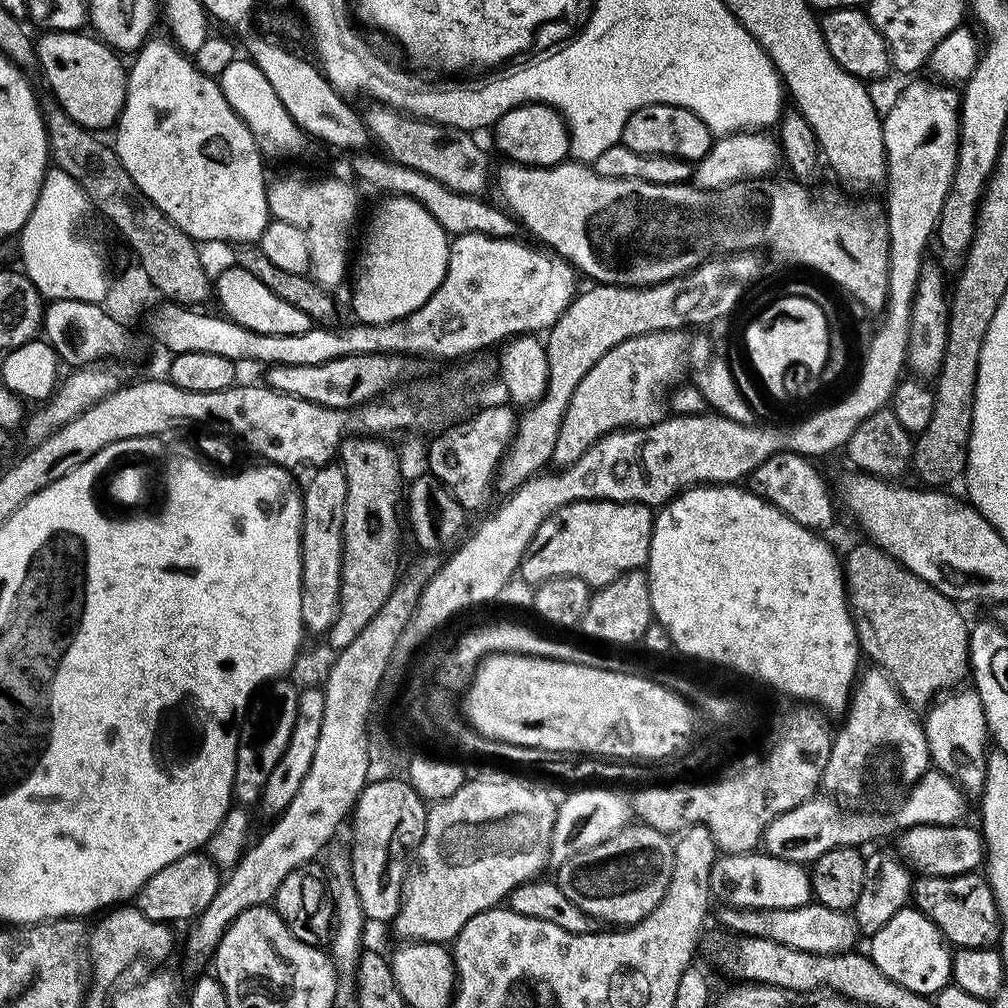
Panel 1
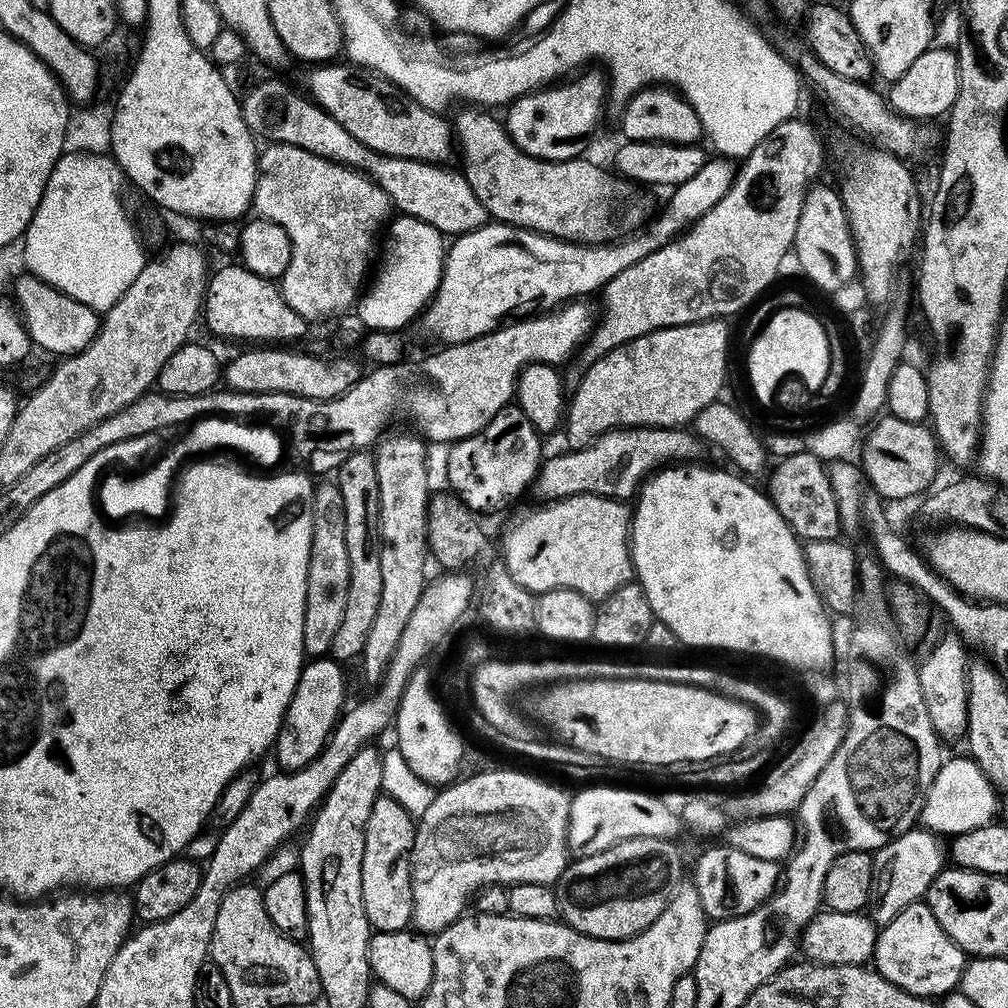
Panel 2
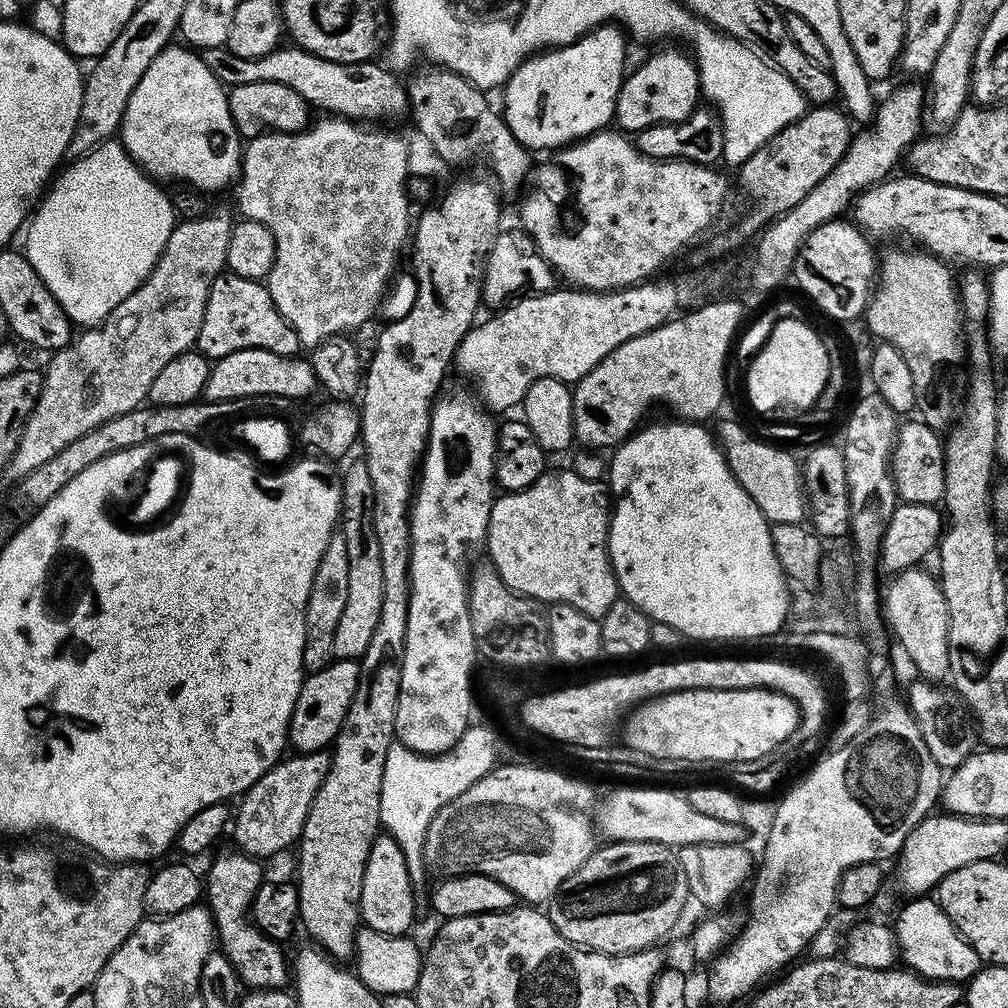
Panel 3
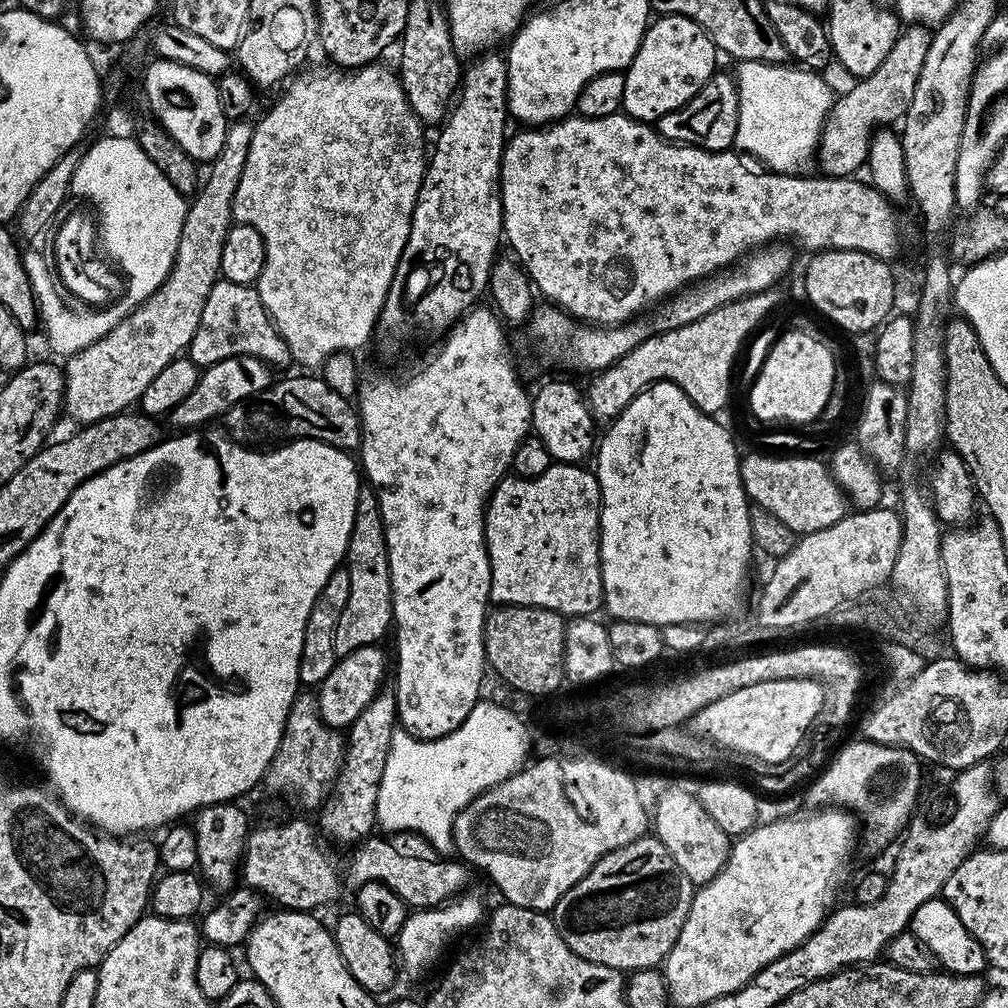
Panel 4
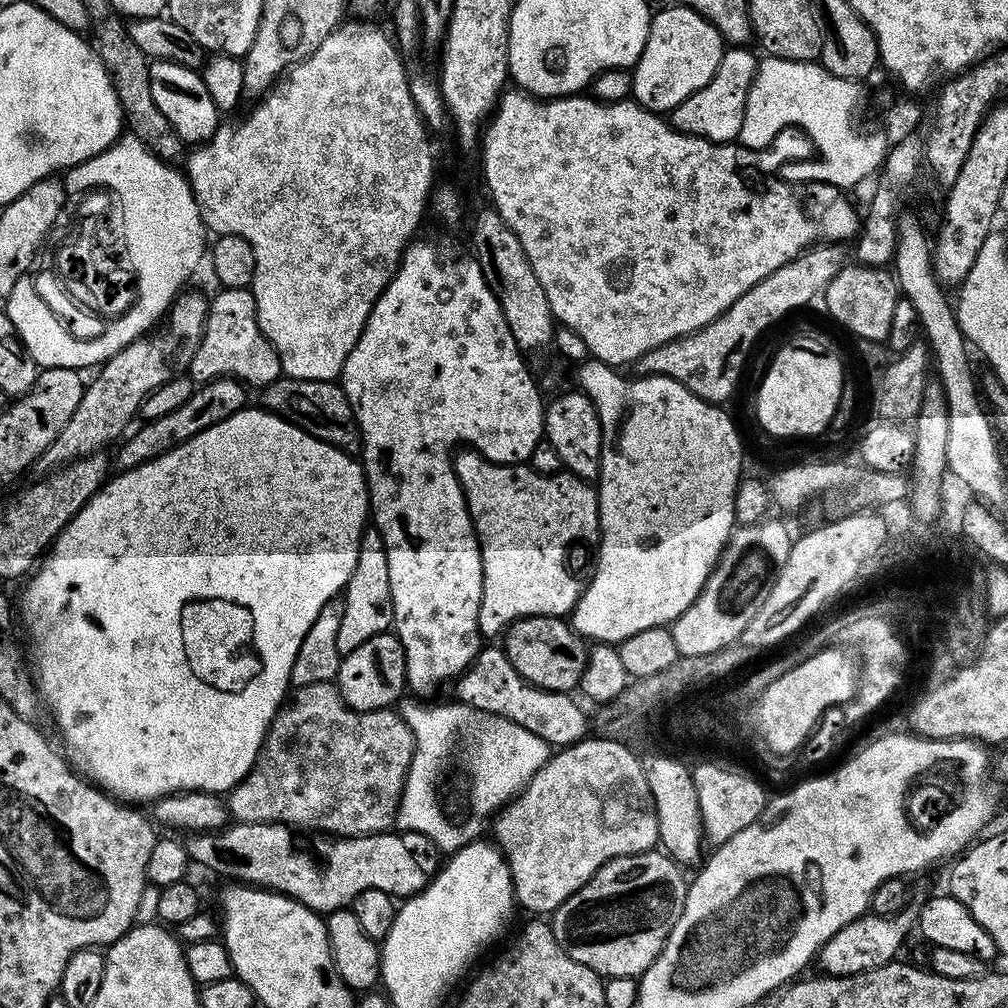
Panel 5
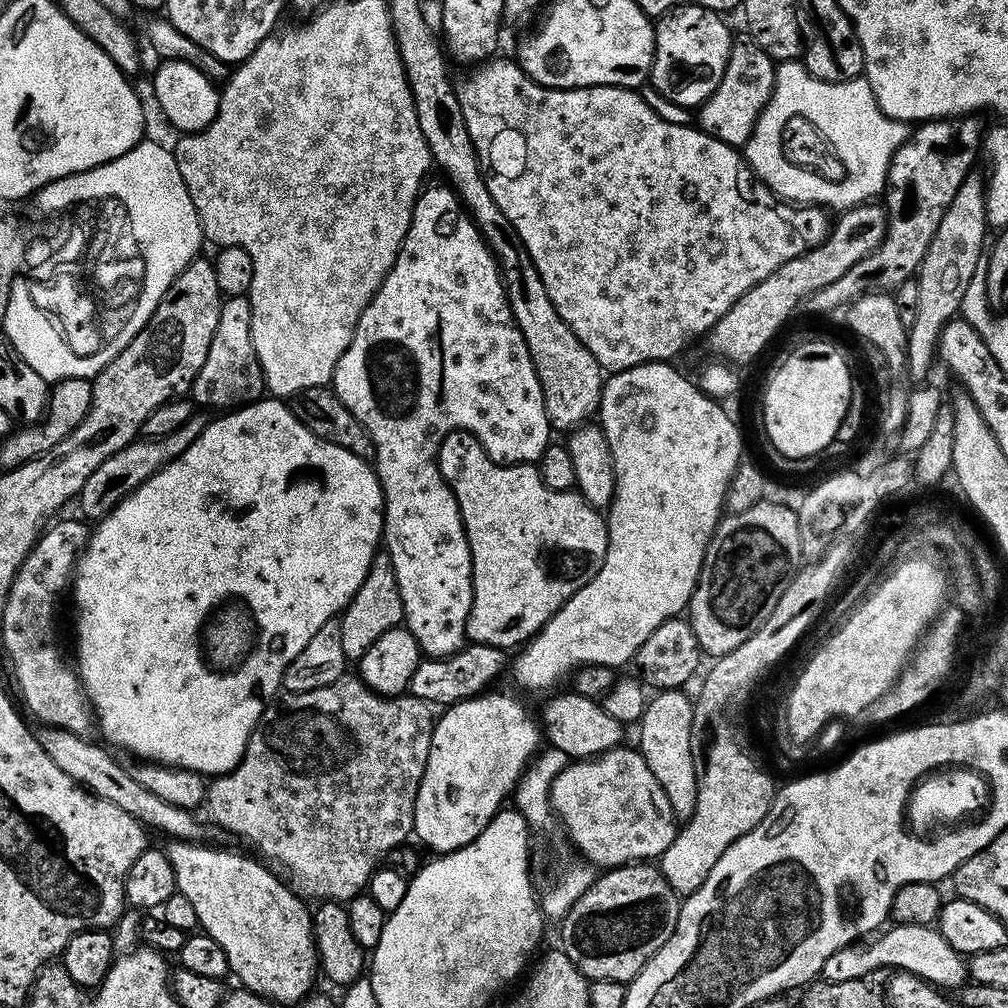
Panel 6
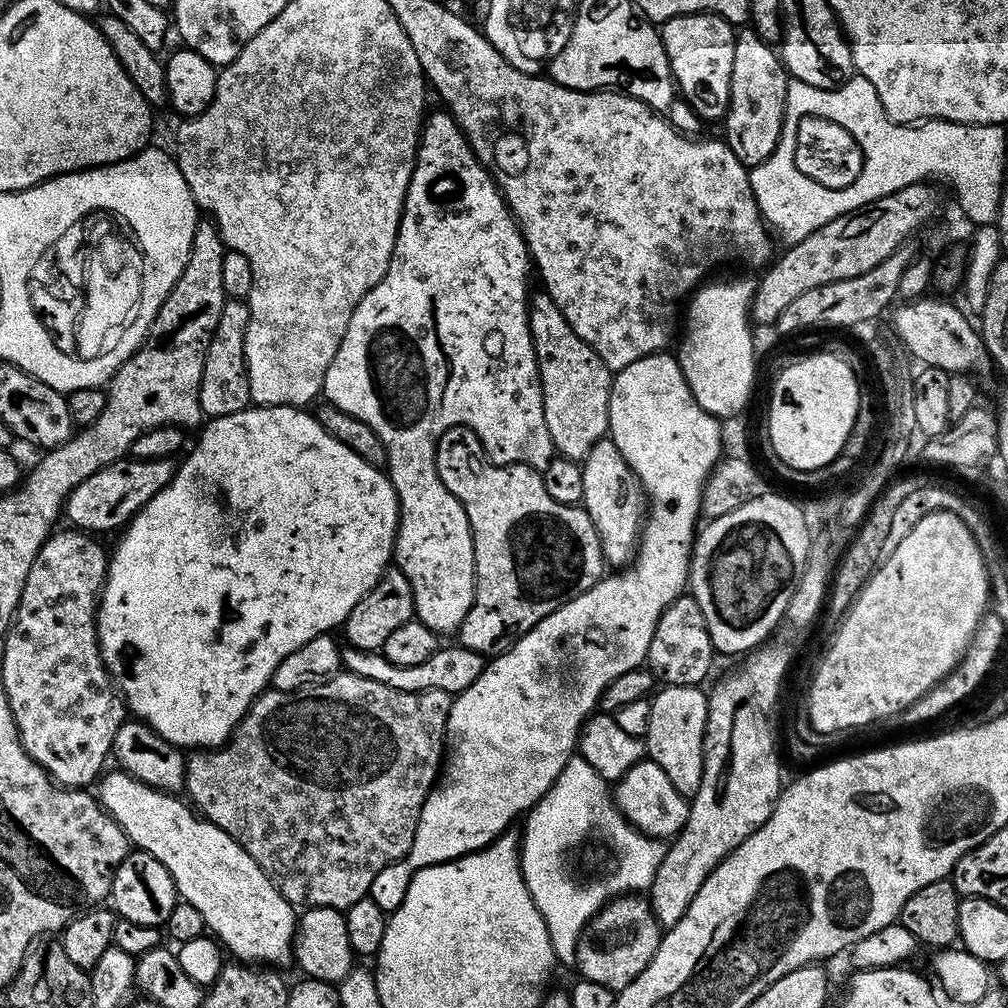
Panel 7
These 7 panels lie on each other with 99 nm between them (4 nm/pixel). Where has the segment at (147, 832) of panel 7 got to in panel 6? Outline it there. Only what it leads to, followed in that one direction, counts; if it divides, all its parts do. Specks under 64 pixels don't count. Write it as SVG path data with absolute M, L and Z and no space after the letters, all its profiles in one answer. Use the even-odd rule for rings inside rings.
M183 840L171 841L167 845L166 853L176 876L175 891L190 898L194 911L198 913L199 927L210 938L214 938L214 942L218 942L222 950L226 950L231 975L236 975L247 991L264 996L278 1006L299 1005L300 1001L313 991L312 983L316 980L316 972L318 976L316 939L312 936L313 913L309 905L297 896L271 867L265 866L259 859L251 860L240 852L227 852L220 847L224 846L209 846L204 842Z

